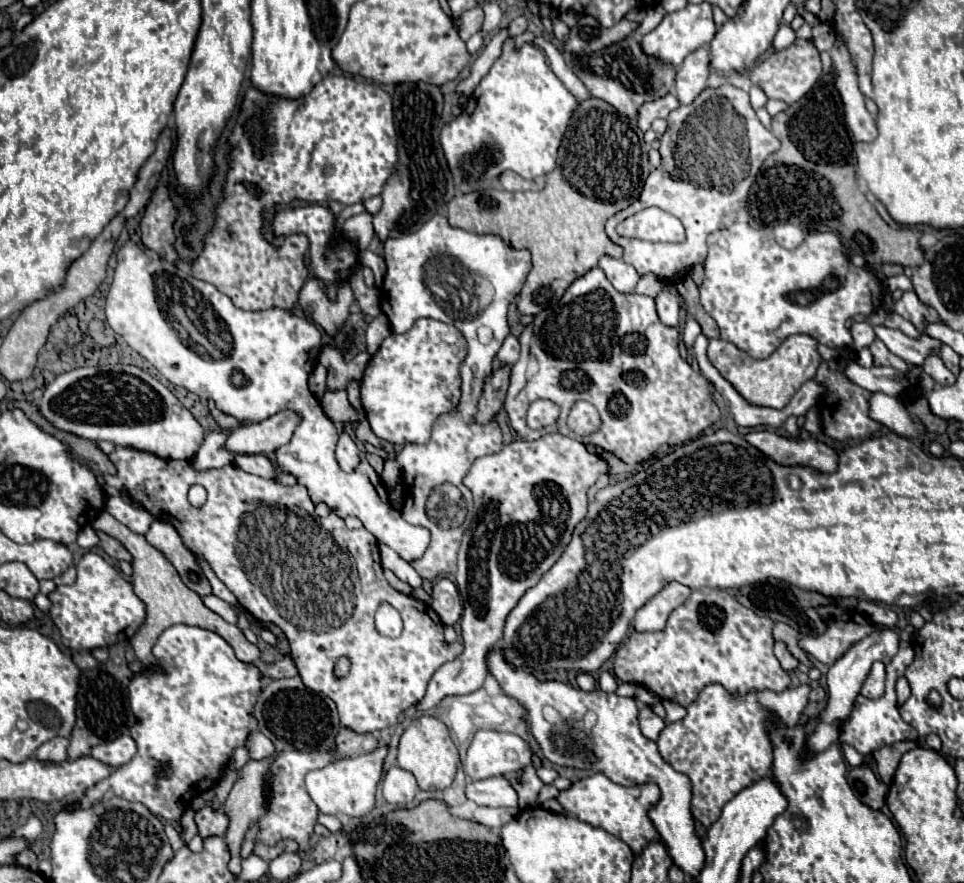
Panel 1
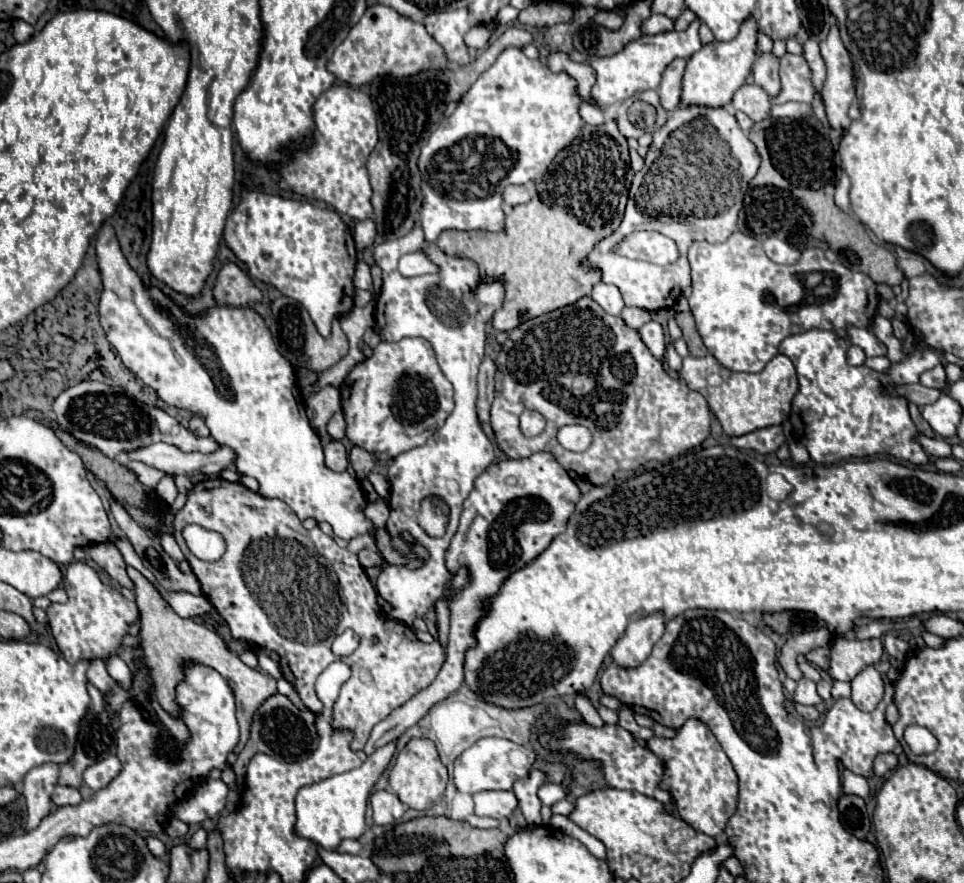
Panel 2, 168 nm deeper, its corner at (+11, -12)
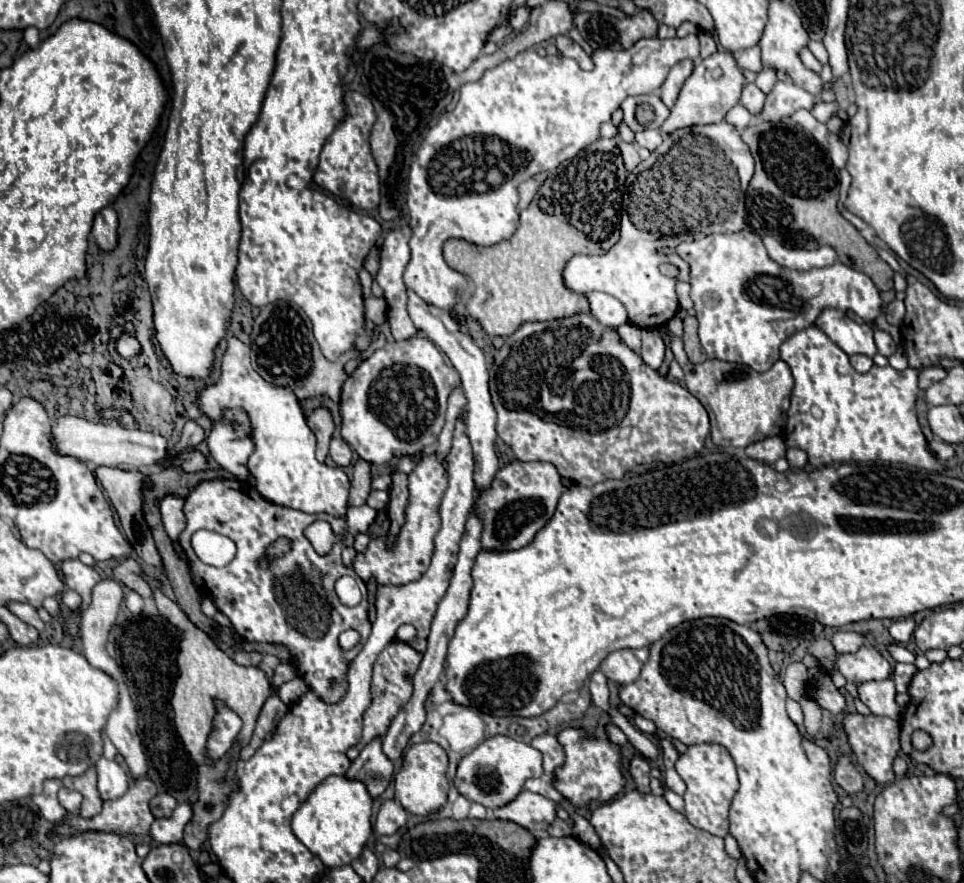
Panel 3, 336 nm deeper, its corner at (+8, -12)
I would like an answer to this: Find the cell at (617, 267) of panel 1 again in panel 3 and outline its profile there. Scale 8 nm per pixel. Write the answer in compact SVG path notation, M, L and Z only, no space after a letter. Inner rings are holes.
M589 292L587 300L589 300L589 312L603 326L619 328L621 324L627 322L627 310L623 308L623 304L617 298L603 294L603 292Z

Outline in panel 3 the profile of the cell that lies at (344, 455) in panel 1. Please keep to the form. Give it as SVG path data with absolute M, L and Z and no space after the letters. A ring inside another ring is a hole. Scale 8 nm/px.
M333 438L331 440L331 448L329 448L329 456L331 456L331 460L337 464L337 466L349 466L351 464L351 456L353 456L353 452L351 452L351 448L349 448L349 444L345 442L345 440L341 440L341 438Z

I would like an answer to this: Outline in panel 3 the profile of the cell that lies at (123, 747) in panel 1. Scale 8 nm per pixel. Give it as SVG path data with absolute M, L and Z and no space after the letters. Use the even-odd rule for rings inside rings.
M101 758L97 762L97 788L103 800L113 800L125 794L129 788L129 776L125 768L113 760Z

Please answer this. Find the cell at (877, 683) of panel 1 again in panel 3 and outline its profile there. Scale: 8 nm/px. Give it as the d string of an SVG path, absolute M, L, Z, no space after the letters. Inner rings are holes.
M891 678L881 682L863 682L859 686L859 698L863 704L869 706L869 710L877 716L889 716L893 720L899 720L903 710L895 702L895 682Z

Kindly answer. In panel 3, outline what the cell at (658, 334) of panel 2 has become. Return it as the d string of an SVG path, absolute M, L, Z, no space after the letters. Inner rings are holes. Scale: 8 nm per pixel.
M643 330L643 346L641 346L641 358L647 366L651 366L653 370L659 370L659 366L663 364L663 352L665 352L665 344L659 336L657 330Z

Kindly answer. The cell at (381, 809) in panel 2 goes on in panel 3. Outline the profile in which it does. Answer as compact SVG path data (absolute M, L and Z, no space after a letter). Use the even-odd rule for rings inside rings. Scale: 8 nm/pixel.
M387 800L383 802L379 814L377 814L377 822L375 822L375 832L377 834L395 834L403 824L407 822L407 812L403 810L403 806L397 800Z

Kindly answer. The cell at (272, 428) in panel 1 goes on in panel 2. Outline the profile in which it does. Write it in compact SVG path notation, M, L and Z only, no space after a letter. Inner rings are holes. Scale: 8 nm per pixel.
M158 442L134 452L128 452L130 460L140 460L146 462L148 466L154 466L162 472L170 474L182 474L182 476L192 476L192 474L220 474L224 468L234 464L234 450L228 446L220 446L212 454L202 454L202 452L182 452L176 446Z

